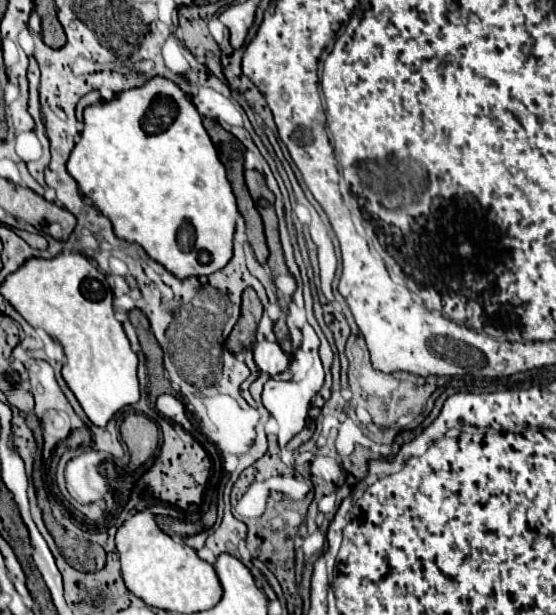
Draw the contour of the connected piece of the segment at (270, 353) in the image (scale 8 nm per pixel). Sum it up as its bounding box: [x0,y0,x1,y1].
[254,340,290,376]

